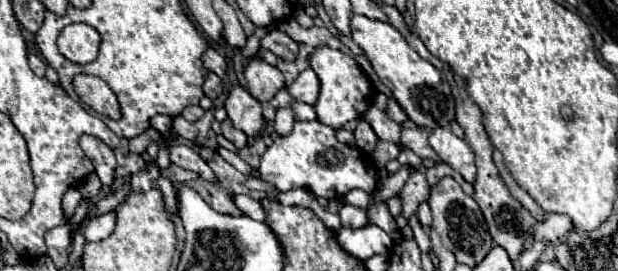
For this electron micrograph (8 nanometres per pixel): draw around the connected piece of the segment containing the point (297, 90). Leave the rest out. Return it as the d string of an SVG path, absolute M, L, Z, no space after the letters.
M305 69L289 87L285 87L293 101L303 101L313 105L319 97L319 79L311 69Z

